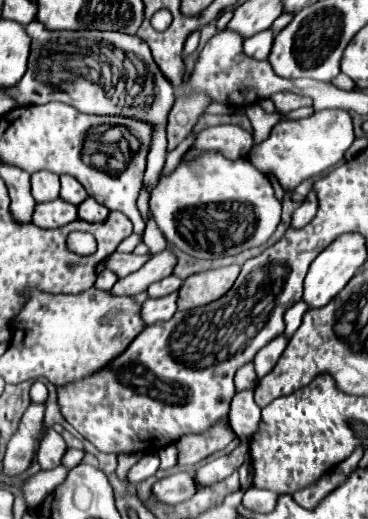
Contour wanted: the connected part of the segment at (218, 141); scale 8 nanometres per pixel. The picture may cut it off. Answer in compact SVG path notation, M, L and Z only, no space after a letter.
M214 126L206 128L198 134L196 144L188 150L186 156L196 156L204 150L218 150L224 152L228 158L238 158L238 156L248 156L252 150L252 134L240 126Z

